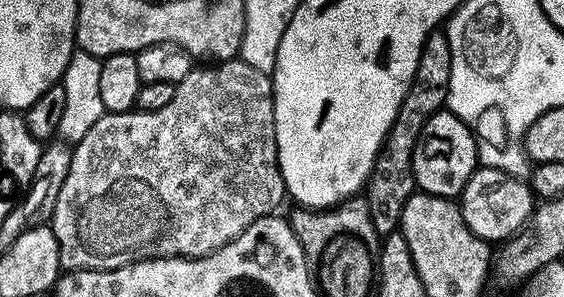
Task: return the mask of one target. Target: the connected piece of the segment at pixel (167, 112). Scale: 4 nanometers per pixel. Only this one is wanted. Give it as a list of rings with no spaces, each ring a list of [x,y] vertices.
[[[238,58],[220,60],[207,67],[211,68],[192,67],[190,74],[175,85],[173,102],[165,102],[161,110],[106,113],[97,122],[93,122],[93,130],[89,130],[89,134],[85,134],[85,138],[74,145],[69,174],[65,178],[65,186],[61,186],[61,194],[57,194],[55,209],[49,221],[49,227],[57,238],[60,269],[67,272],[104,272],[119,268],[122,264],[136,264],[138,260],[156,260],[166,256],[208,256],[210,252],[235,240],[262,216],[280,211],[279,203],[285,200],[285,189],[277,158],[277,130],[270,75],[261,70],[253,70],[253,66]]]

